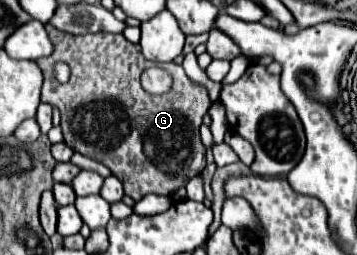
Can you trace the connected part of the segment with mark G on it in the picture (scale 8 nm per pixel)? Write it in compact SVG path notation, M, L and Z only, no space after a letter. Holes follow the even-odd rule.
M45 24L49 38L53 40L55 52L49 58L37 60L39 68L45 74L41 102L47 102L51 106L57 106L61 112L61 128L65 136L65 144L69 144L75 152L85 154L97 162L103 162L109 166L113 176L117 176L125 188L125 194L129 194L133 200L141 200L147 194L161 194L171 196L179 188L183 188L193 176L201 174L205 168L205 146L201 144L199 126L205 116L205 112L211 106L211 100L207 96L207 90L203 86L193 84L185 72L183 66L169 62L169 64L157 64L159 68L165 68L173 72L173 90L161 96L151 96L141 88L141 74L149 66L153 66L145 56L141 54L139 44L131 44L123 34L85 34L85 36L73 36L67 32L61 32L53 28L51 24ZM65 62L71 68L69 82L61 84L55 78L55 64Z

